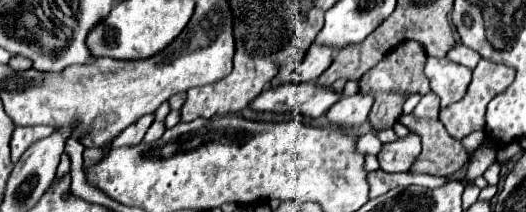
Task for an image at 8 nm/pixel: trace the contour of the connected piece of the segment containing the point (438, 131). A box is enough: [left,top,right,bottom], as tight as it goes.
[400,115,474,177]

